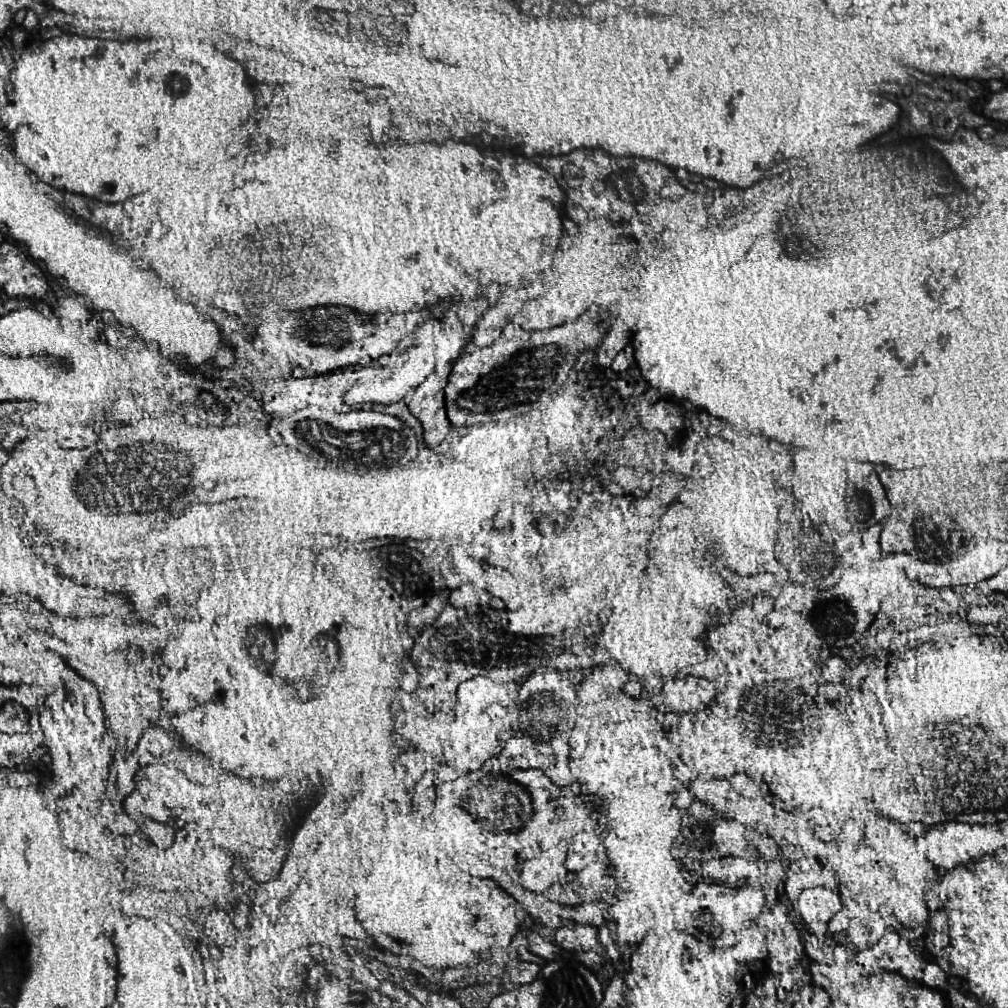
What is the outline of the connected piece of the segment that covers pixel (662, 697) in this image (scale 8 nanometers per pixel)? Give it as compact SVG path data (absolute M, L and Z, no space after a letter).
M688 673L684 677L668 679L662 693L654 697L654 705L662 713L680 717L712 705L716 701L716 693L718 687L714 685L714 681Z

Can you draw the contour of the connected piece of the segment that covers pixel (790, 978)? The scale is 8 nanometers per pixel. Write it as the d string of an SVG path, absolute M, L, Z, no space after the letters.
M786 973L784 977L780 977L780 981L778 981L778 995L780 995L780 999L786 999L790 989L794 987L794 983L796 983L794 973Z

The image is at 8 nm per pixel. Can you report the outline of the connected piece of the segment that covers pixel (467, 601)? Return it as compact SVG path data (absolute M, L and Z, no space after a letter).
M464 583L464 585L458 587L456 591L452 591L450 603L452 603L454 607L458 607L458 609L478 607L478 605L480 605L480 591L476 591L476 589L470 587L468 583Z

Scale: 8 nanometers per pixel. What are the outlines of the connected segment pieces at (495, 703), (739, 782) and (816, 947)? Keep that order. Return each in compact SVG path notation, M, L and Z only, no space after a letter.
M474 677L466 681L458 691L456 719L446 725L444 759L460 773L470 773L486 765L502 749L500 735L511 725L510 711L513 705L508 685L500 685L490 677Z
M734 773L734 777L728 777L728 781L740 795L756 797L756 783L750 777L746 777L744 773Z
M802 933L802 939L804 939L804 955L814 959L814 961L820 961L822 959L822 951L820 951L820 943L814 935L810 933Z

